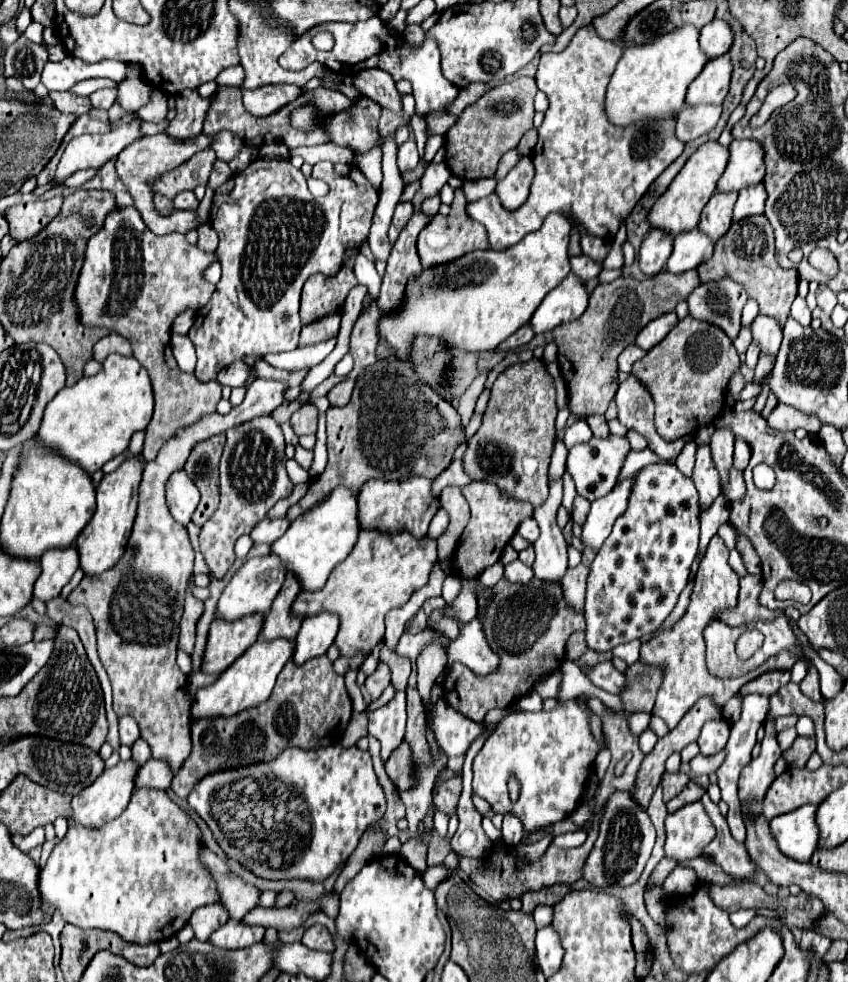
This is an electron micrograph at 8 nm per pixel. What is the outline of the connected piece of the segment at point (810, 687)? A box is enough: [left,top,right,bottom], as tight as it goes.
[800,665,822,703]

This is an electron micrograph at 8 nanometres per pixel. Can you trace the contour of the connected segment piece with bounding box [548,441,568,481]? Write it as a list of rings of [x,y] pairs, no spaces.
[[[558,441],[556,447],[554,447],[554,453],[552,453],[550,469],[548,469],[548,479],[550,479],[550,481],[556,481],[556,479],[554,479],[554,473],[564,473],[564,469],[566,469],[566,467],[564,467],[564,465],[566,465],[566,455],[568,455],[568,451],[566,451],[564,443]]]

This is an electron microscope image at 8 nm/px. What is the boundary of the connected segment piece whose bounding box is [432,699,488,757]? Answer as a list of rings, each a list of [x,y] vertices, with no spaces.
[[[444,699],[436,703],[432,727],[436,731],[436,741],[440,741],[440,747],[448,757],[465,756],[472,741],[488,729],[484,721],[476,723],[462,717],[458,711],[448,707]]]

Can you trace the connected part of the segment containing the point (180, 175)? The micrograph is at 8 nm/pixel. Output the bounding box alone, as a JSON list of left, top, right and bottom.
[152,149,216,199]

